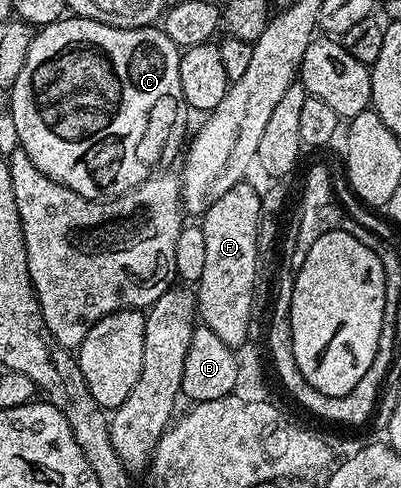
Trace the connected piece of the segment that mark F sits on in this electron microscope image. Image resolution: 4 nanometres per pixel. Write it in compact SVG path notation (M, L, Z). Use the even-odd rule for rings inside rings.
M237 183L214 201L201 216L205 235L205 269L201 272L195 291L197 315L202 326L213 329L213 333L217 333L217 337L221 337L221 341L225 341L225 345L232 349L239 349L251 331L251 310L255 307L255 278L259 275L259 219L263 215L263 201L260 192L255 192L248 183Z

